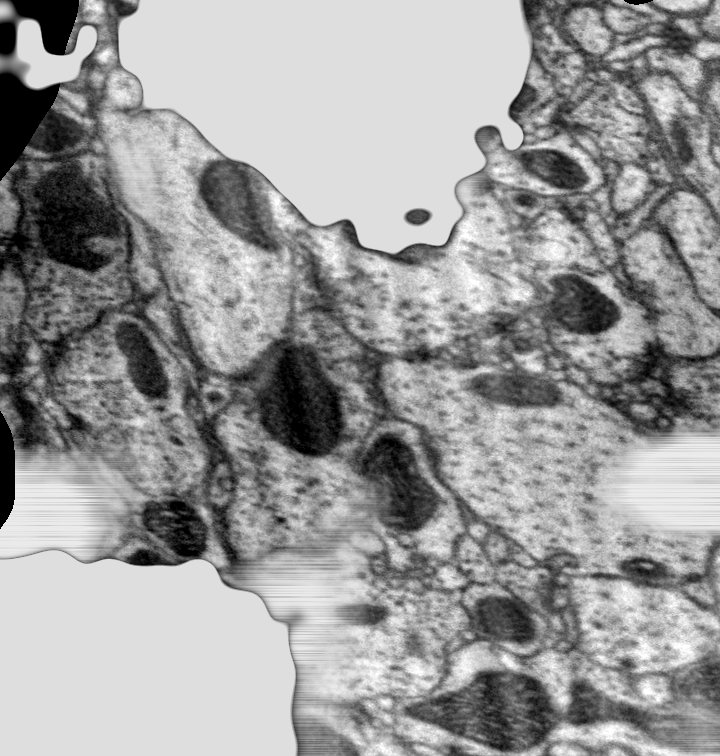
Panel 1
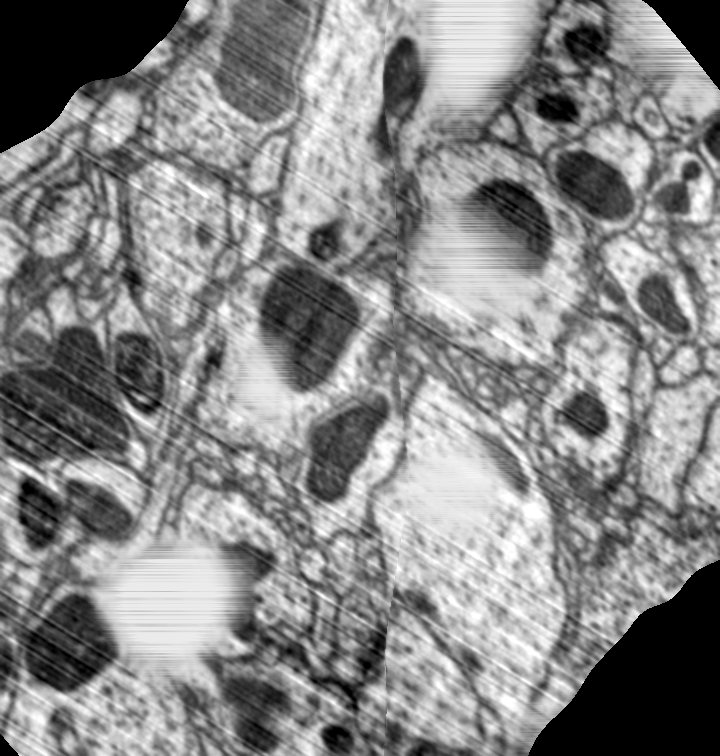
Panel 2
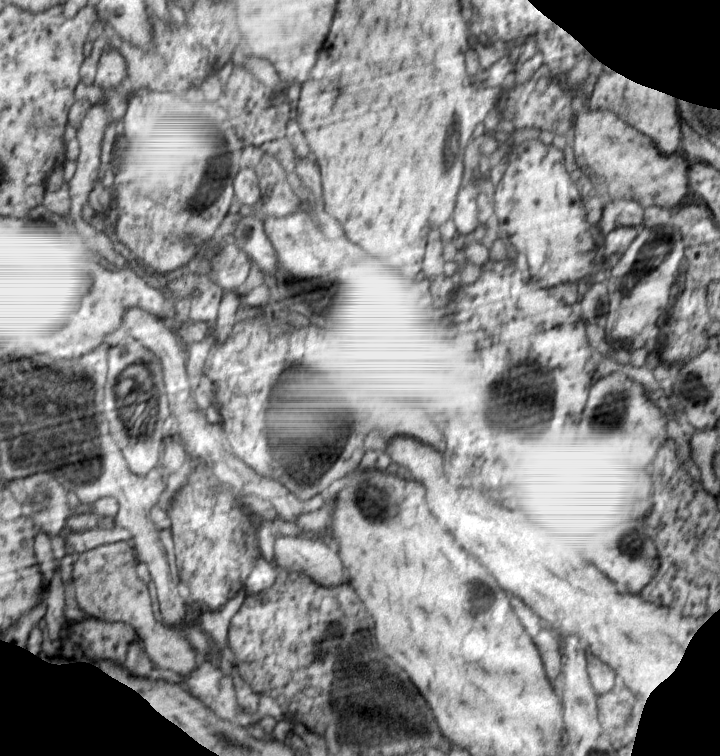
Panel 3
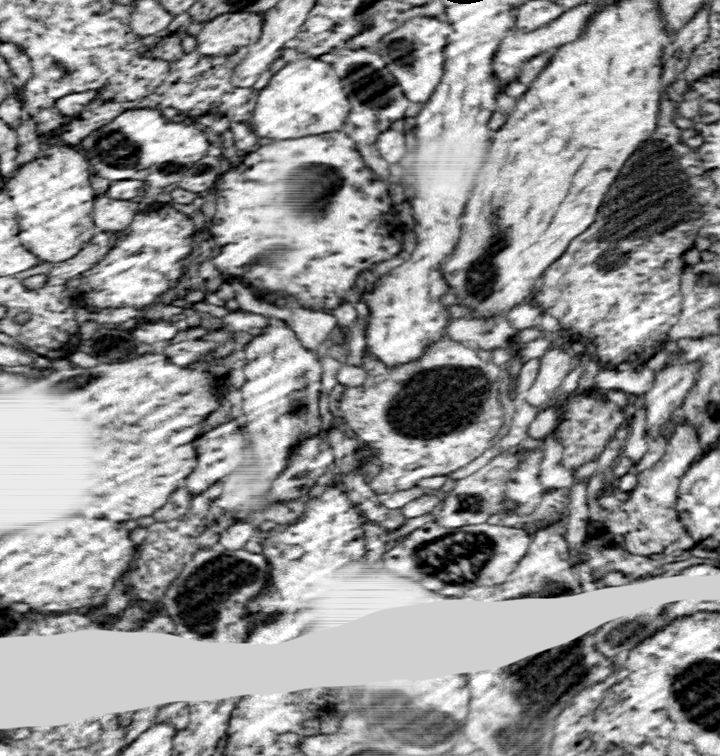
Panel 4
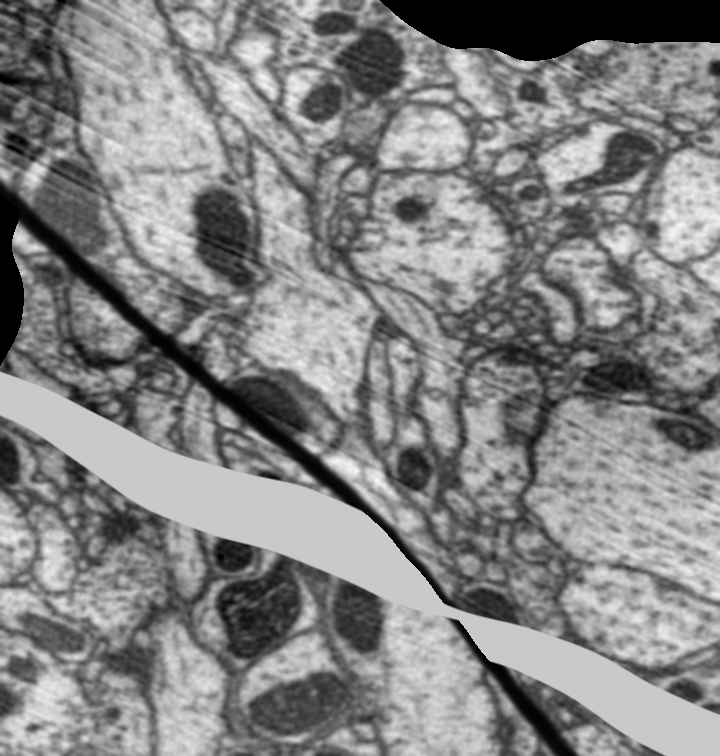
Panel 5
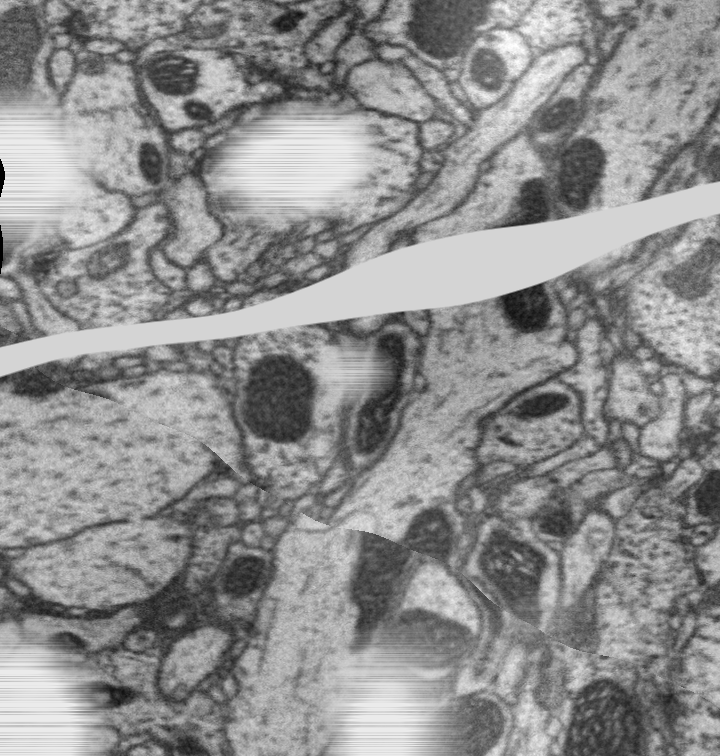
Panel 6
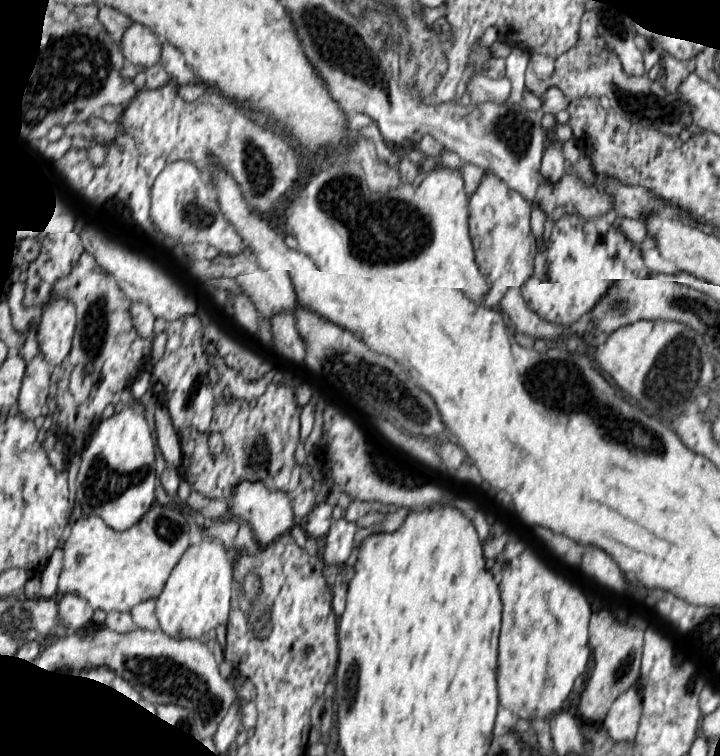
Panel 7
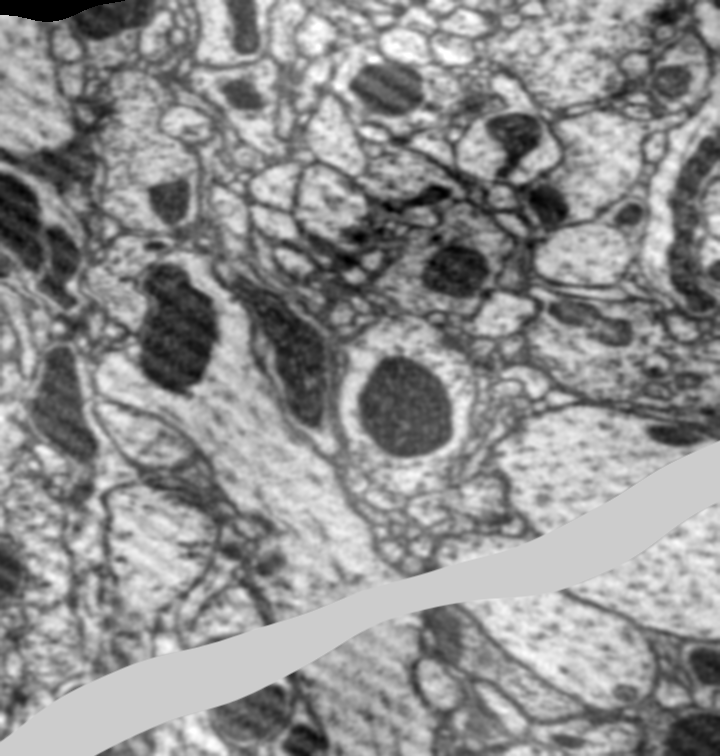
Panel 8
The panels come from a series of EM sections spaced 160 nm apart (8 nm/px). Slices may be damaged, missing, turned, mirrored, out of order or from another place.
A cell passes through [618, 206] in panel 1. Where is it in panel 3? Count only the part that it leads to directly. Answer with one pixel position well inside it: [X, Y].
[623, 211]

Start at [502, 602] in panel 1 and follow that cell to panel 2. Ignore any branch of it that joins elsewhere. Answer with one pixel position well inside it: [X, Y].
[322, 632]

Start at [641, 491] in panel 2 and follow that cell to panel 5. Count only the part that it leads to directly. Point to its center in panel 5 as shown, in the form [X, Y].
[691, 203]

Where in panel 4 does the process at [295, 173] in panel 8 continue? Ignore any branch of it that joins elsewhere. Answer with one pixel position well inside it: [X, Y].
[306, 97]

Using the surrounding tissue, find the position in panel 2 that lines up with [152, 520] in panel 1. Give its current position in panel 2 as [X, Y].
[122, 339]

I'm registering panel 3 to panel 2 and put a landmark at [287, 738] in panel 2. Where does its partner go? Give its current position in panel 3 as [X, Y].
[166, 22]

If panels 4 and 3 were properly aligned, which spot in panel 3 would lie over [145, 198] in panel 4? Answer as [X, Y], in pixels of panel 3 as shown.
[601, 252]

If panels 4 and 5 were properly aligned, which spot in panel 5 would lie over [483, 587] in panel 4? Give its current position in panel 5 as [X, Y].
[220, 644]

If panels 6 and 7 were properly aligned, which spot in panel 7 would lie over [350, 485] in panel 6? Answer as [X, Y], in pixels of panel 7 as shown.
[469, 455]

